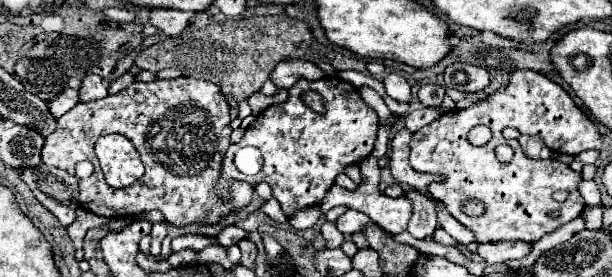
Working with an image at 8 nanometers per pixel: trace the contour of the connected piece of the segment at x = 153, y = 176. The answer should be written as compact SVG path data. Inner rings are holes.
M194 77L156 79L152 83L134 81L116 95L76 105L76 109L56 119L54 133L46 137L42 161L64 169L70 175L76 175L74 167L78 161L90 161L94 165L94 173L88 179L78 181L78 203L98 217L134 217L158 209L174 227L186 227L192 223L214 225L230 213L238 213L248 207L254 193L252 185L234 183L230 203L220 203L212 197L212 185L218 181L220 163L230 145L230 121L226 99L210 81ZM108 133L128 137L140 153L146 171L138 183L124 189L106 185L94 155L94 143L98 137Z

